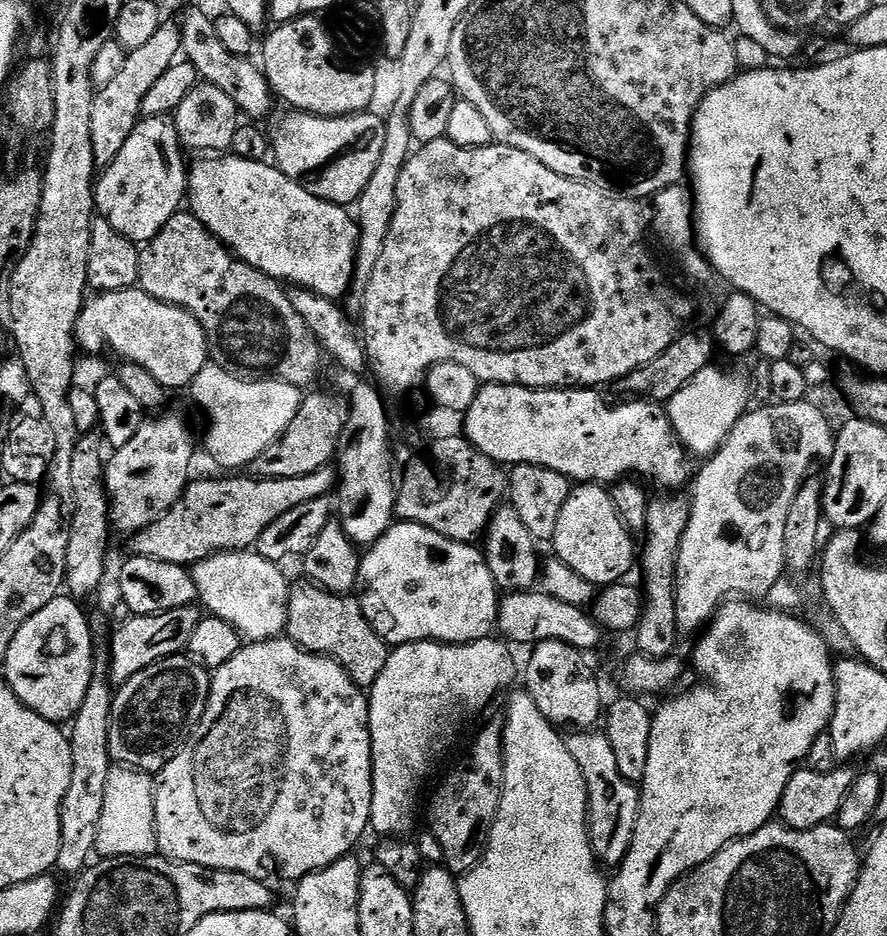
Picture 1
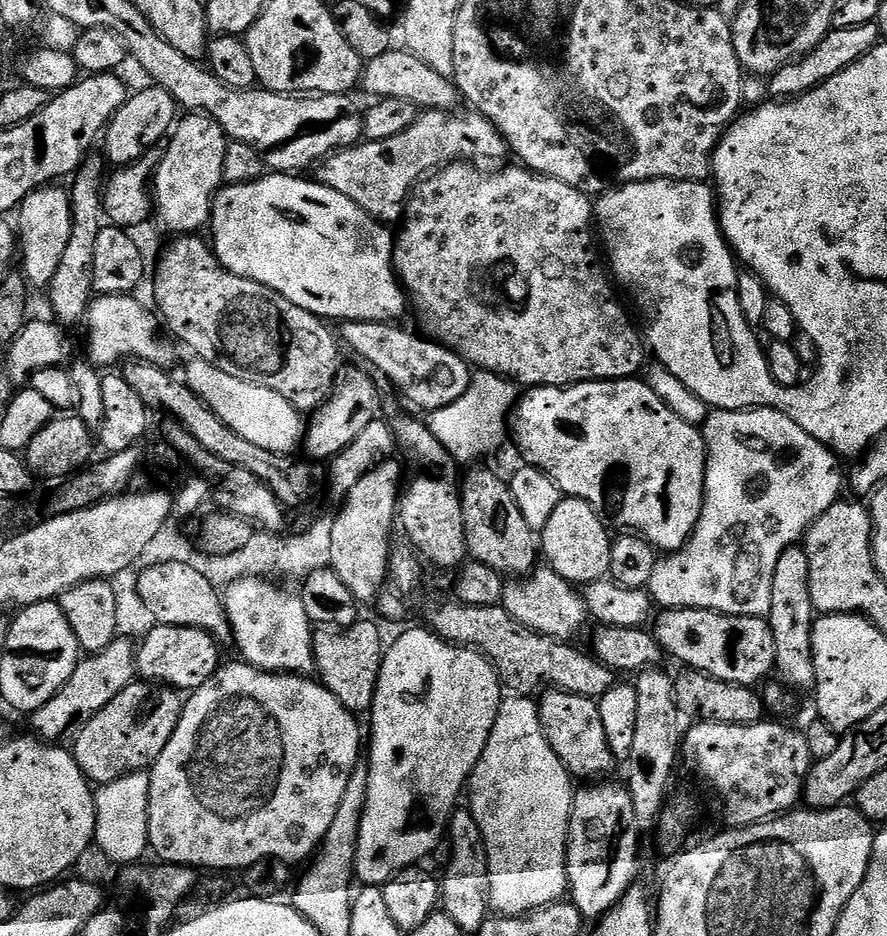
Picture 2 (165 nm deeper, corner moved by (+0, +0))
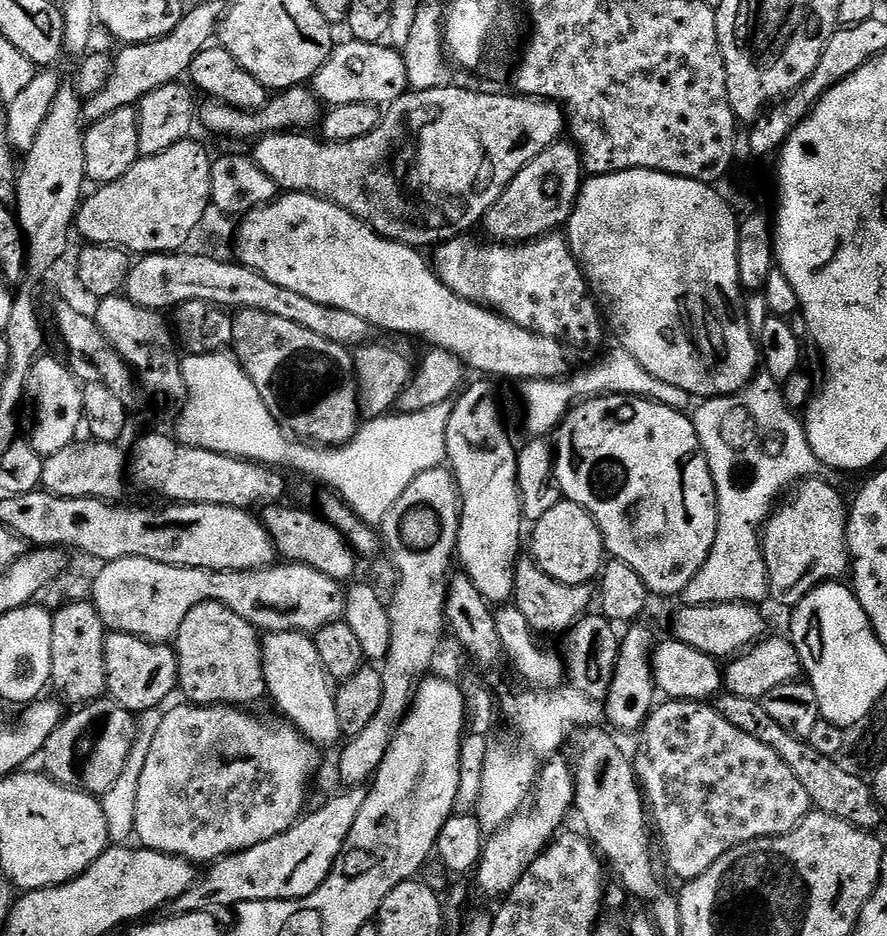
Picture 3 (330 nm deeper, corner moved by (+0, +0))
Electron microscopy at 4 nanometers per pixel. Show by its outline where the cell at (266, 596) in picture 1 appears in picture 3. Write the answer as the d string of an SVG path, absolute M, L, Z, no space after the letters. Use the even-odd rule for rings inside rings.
M270 632L263 637L260 654L264 663L264 677L268 687L270 700L280 707L279 715L292 727L298 729L311 744L327 750L331 744L339 745L342 737L338 726L338 710L334 695L334 684L327 670L322 666L322 658L318 658L316 641L311 635L303 632Z

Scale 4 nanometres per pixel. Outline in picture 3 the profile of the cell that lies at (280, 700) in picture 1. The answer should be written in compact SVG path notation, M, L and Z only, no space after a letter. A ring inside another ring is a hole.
M187 702L181 705L164 712L162 726L158 726L154 742L150 742L150 754L146 754L146 766L142 778L138 778L135 839L155 852L208 866L295 826L305 815L308 783L320 768L321 749L283 718L263 720L252 713L255 711L231 706L201 708Z

